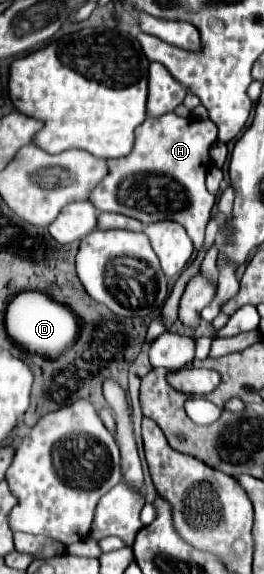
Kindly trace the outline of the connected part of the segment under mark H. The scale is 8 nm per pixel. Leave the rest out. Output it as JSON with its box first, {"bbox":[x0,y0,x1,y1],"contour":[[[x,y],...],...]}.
{"bbox":[90,113,216,253],"contour":[[[166,113],[162,117],[148,117],[142,125],[136,127],[136,145],[132,153],[128,157],[108,161],[110,173],[92,191],[90,201],[100,211],[120,213],[120,215],[138,219],[144,225],[156,223],[156,221],[176,221],[188,231],[196,251],[200,253],[202,241],[204,241],[204,229],[206,229],[206,223],[210,221],[210,211],[216,201],[216,197],[210,195],[204,185],[204,175],[210,167],[208,149],[214,141],[216,141],[216,125],[212,125],[210,119],[208,121],[198,121],[196,117],[184,119],[184,117],[178,117],[176,113]]]}

